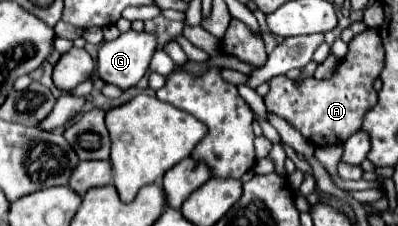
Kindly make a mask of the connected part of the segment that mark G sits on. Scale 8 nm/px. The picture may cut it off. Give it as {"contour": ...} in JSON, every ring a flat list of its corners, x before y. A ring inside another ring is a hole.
{"contour":[[126,31,114,41,100,45,96,73,106,83,122,89,134,87,148,71,150,59,158,49,158,37,150,31]]}

